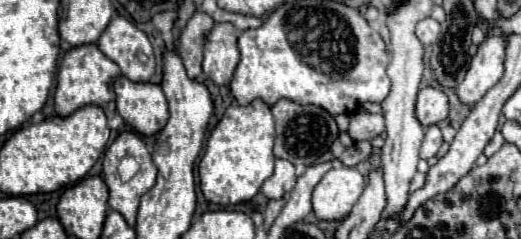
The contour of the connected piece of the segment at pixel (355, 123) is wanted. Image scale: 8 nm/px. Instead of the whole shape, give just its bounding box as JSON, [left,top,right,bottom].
[348,111,384,141]

